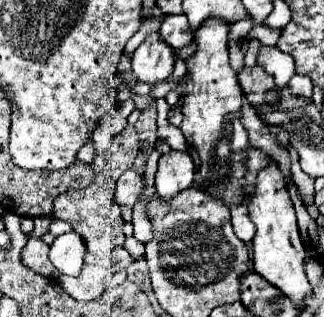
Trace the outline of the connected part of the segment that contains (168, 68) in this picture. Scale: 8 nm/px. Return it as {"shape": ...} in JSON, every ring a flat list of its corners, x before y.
{"shape":[[149,34,133,54,133,74,147,84,159,84,173,72,175,58,159,34]]}

